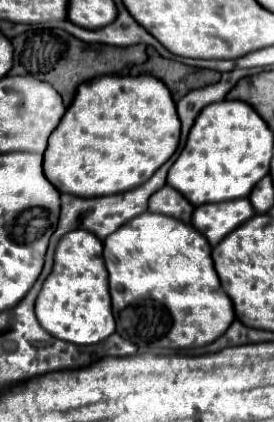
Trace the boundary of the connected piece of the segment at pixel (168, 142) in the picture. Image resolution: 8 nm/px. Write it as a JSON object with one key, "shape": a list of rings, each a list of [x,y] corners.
{"shape":[[[103,75],[77,87],[73,103],[49,137],[47,151],[43,153],[43,173],[59,193],[73,193],[75,197],[117,195],[145,183],[175,153],[179,133],[181,123],[177,109],[163,81],[153,75]]]}

